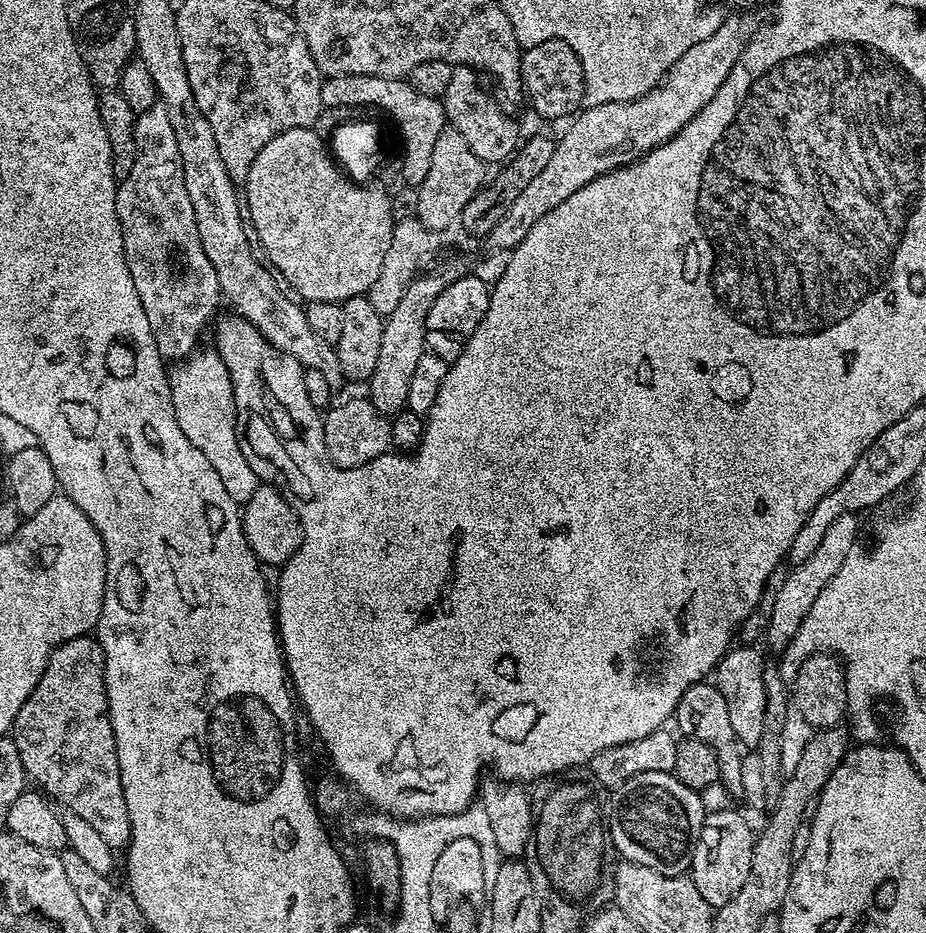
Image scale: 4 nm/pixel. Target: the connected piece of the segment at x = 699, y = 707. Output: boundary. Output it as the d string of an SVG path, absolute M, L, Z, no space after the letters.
M701 682L690 686L690 690L686 690L686 694L682 694L682 698L678 702L674 724L680 727L679 735L681 737L706 742L706 746L710 746L710 750L714 750L720 771L719 784L728 791L732 798L743 797L742 762L744 756L742 755L742 745L736 739L730 723L730 714L726 710L726 702L715 683Z

